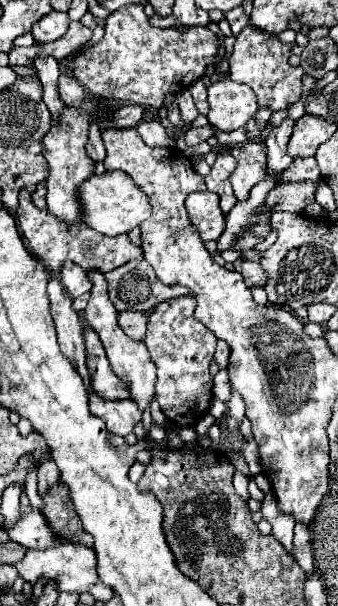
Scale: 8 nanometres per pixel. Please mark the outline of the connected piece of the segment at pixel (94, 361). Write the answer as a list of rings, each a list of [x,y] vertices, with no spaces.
[[[86,326],[84,336],[86,336],[86,350],[88,350],[86,354],[88,354],[92,390],[104,396],[106,400],[130,400],[130,386],[126,386],[128,382],[118,378],[110,368],[110,362],[106,360],[106,352],[98,334]]]

